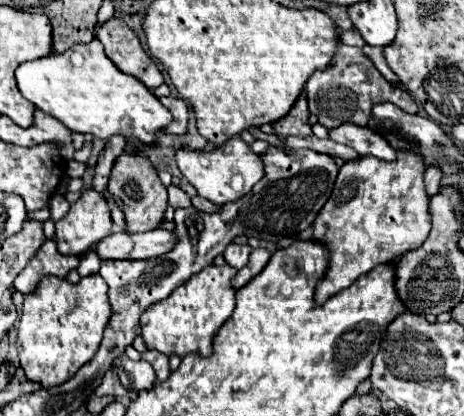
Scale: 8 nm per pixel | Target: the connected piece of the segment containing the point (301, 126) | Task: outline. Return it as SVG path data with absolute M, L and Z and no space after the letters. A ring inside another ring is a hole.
M305 94L299 96L299 102L291 108L291 114L287 118L281 118L281 122L273 122L271 126L263 126L261 130L265 134L275 134L279 138L287 136L311 136L311 124L309 124L309 110L307 110L307 98Z

